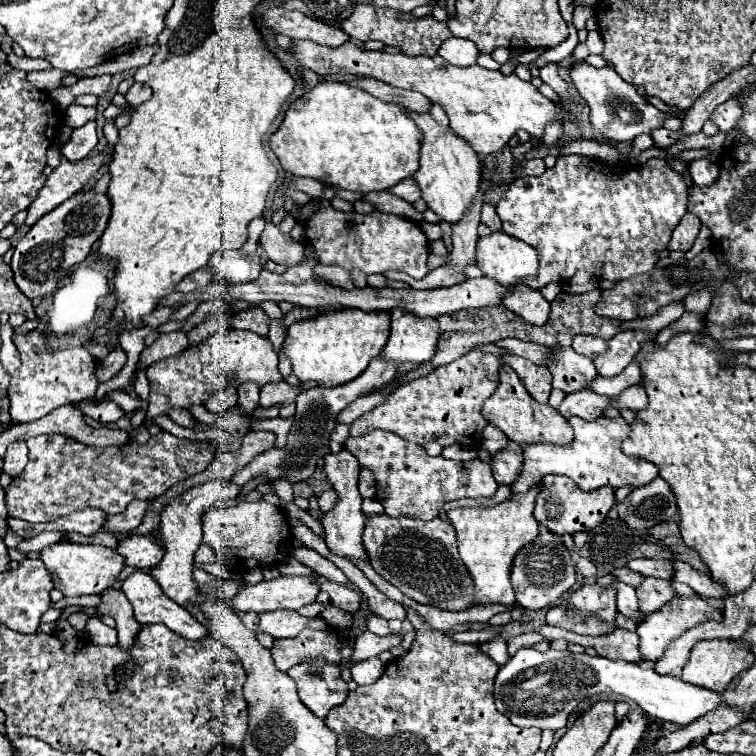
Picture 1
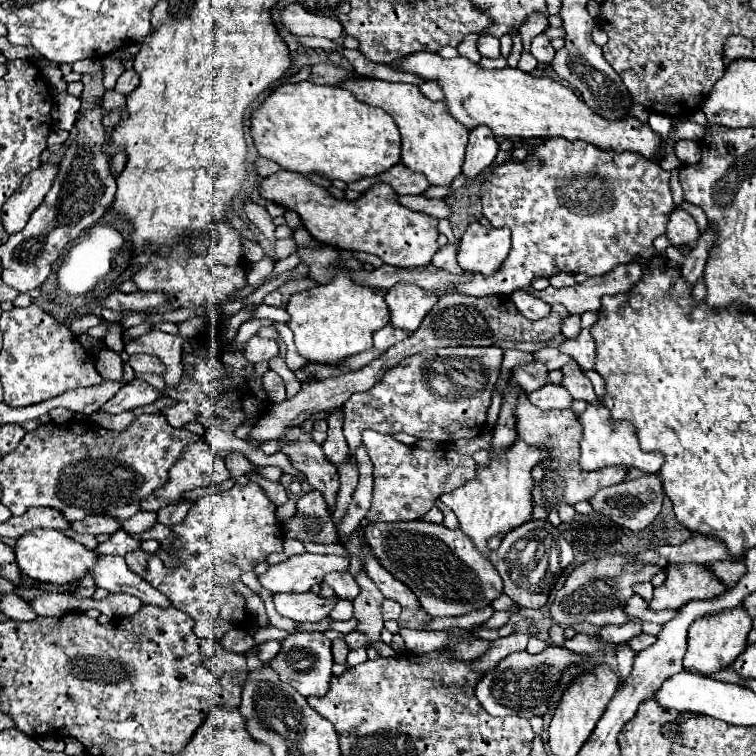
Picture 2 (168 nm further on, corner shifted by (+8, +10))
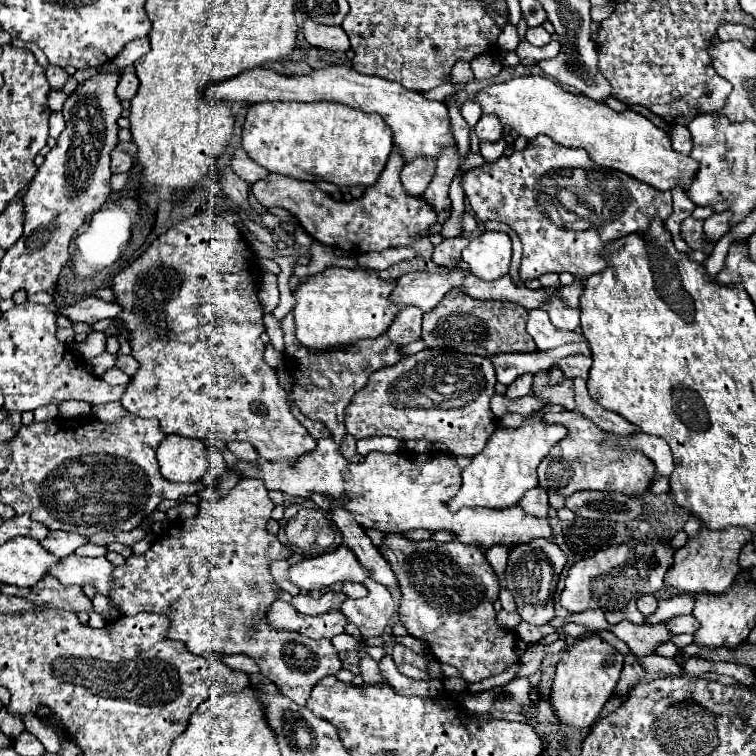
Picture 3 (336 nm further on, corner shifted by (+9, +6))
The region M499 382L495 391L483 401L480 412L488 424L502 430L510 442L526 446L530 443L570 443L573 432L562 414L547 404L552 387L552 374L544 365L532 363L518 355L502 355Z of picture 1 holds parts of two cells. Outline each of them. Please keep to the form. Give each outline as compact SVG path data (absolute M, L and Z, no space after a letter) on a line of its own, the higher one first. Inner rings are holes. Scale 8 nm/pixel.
M502 355L499 357L501 364L510 366L518 374L519 380L532 398L538 403L547 404L552 387L552 374L544 365L532 363L528 359L518 355Z
M503 364L499 370L499 382L495 391L483 401L480 409L482 417L486 418L488 424L502 430L510 442L526 446L530 443L570 443L573 432L568 422L559 411L549 404L538 403L528 393L524 383L519 380L514 369Z

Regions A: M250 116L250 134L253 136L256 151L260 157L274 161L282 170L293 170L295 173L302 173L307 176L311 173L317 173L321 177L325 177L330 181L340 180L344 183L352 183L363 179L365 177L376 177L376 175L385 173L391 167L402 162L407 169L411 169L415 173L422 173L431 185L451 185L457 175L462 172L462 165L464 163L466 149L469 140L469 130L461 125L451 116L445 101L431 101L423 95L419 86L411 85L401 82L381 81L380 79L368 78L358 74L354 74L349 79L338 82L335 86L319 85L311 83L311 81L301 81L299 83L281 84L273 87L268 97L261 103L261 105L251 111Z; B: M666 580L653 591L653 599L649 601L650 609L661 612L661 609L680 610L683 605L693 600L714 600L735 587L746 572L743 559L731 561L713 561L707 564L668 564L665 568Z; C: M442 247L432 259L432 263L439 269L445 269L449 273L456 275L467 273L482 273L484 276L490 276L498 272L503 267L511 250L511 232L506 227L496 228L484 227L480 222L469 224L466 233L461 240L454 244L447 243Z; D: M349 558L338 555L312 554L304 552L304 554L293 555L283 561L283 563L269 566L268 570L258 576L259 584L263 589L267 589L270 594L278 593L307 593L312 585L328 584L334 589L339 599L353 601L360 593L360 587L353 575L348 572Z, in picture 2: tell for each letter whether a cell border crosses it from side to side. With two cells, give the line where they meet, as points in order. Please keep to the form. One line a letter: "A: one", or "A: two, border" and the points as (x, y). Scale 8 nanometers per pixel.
A: two, border (335, 85), (349, 90), (369, 106), (382, 108), (391, 116), (399, 130), (401, 161)
B: two, border (703, 566), (715, 575), (727, 587)
C: two, border (459, 242), (456, 261), (465, 271)
D: two, border (347, 570), (327, 573), (323, 578), (324, 582)

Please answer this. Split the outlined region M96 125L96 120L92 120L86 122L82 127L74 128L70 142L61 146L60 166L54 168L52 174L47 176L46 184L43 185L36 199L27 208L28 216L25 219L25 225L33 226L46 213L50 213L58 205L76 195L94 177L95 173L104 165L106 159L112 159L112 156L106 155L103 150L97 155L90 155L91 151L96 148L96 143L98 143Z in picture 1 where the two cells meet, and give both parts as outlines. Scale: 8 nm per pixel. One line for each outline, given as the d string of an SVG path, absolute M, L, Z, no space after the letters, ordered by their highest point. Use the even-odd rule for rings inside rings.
M96 120L88 121L82 127L74 128L70 142L61 146L62 154L68 161L78 162L89 157L98 143Z
M103 150L78 162L68 161L68 158L62 154L60 166L54 168L52 174L47 176L46 184L27 208L25 225L33 226L46 213L50 213L81 191L104 165L106 159L112 159L112 156L106 155Z

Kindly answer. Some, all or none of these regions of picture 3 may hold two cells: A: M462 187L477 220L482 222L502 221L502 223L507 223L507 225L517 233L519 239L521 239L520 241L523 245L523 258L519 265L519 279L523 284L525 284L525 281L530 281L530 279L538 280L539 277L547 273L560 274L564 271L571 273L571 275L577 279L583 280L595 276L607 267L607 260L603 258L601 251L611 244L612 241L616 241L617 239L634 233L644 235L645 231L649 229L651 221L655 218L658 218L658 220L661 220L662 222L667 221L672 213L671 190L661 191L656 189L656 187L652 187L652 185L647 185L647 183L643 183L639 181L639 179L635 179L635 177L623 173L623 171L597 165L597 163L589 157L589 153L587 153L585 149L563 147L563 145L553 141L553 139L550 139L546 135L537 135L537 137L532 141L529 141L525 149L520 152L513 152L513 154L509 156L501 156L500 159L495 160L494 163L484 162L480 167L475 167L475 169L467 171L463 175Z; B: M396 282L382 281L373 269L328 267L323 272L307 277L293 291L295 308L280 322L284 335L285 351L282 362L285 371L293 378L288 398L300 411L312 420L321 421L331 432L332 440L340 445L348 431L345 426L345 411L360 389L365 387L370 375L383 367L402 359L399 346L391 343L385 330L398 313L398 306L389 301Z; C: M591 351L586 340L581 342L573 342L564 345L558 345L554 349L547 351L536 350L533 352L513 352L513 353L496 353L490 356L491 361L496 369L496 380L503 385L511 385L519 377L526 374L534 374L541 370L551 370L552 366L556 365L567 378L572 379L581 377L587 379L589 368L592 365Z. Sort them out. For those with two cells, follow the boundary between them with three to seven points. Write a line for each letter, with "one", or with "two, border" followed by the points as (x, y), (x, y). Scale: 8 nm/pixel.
A: one
B: two, border (292, 312), (296, 339), (309, 352), (325, 352), (384, 334)
C: two, border (590, 356), (570, 354), (561, 358), (556, 364)

